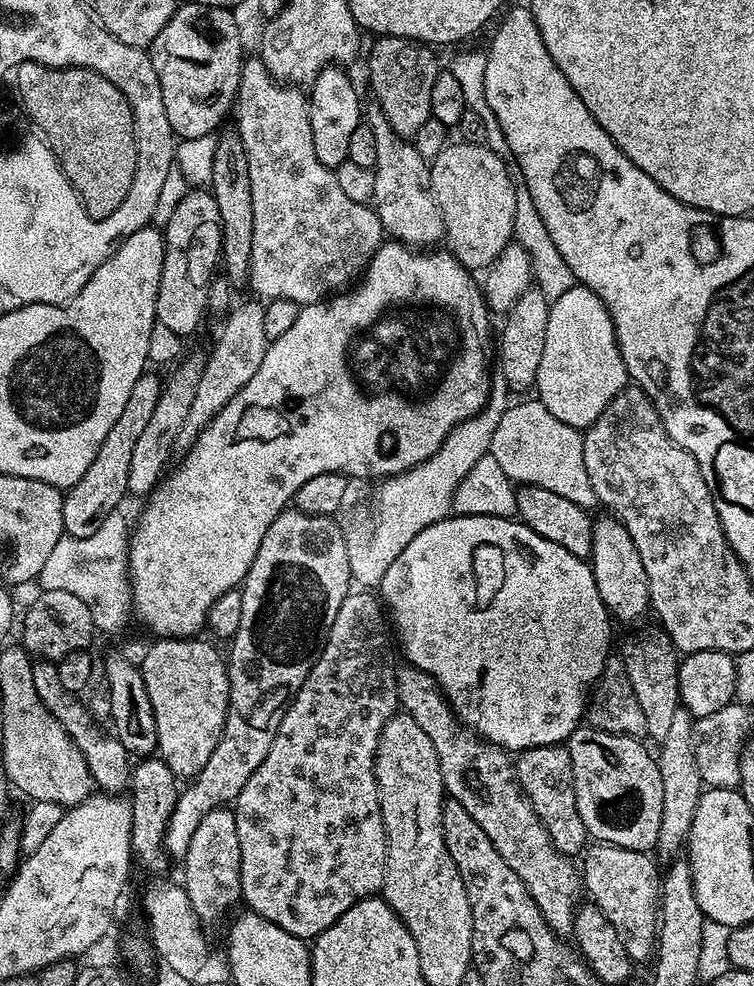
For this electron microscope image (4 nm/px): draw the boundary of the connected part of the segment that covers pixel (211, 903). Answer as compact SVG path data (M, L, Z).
M231 807L213 808L202 822L198 822L198 830L194 830L194 838L190 838L190 850L186 850L182 867L182 887L190 898L194 914L205 925L222 919L236 903L241 903L242 850L238 847L236 813Z

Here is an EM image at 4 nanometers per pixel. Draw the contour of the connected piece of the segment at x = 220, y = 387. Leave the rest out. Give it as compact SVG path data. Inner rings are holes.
M251 299L245 304L237 303L227 313L229 316L225 318L224 325L216 336L216 345L213 346L212 353L207 353L202 378L198 382L198 394L194 394L190 414L186 414L186 426L182 426L179 443L181 449L191 448L196 435L218 415L226 402L230 402L230 398L234 398L234 394L238 394L238 390L242 390L242 386L246 386L246 382L250 382L250 378L254 378L254 374L258 374L258 366L262 366L262 358L266 358L270 342L266 338L266 329L262 326L264 304L259 299Z

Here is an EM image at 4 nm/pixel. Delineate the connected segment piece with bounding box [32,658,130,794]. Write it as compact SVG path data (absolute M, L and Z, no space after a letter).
M43 658L37 659L32 665L34 674L34 690L38 690L38 698L42 698L42 704L70 734L74 746L82 750L82 758L86 758L86 766L92 775L93 785L97 789L109 794L123 793L123 788L127 787L130 780L130 753L122 746L122 742L116 740L115 735L106 733L100 729L98 721L92 717L92 712L80 701L81 697L77 693L66 690L66 686L58 678L58 670L55 663Z

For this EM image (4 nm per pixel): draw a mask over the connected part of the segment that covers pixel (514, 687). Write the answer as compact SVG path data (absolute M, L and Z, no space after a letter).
M448 514L445 520L433 519L432 524L426 526L422 534L415 536L410 541L410 546L406 546L406 550L402 550L398 558L394 558L394 562L390 562L390 570L386 570L378 585L378 592L390 617L391 627L396 627L395 639L400 639L400 644L404 647L404 656L408 659L405 661L417 672L425 672L436 680L445 700L451 704L456 719L465 729L475 732L480 739L498 744L505 750L523 750L547 744L563 745L569 734L581 727L586 716L589 695L610 655L608 647L612 644L614 627L609 610L602 602L602 594L598 594L591 563L570 554L570 550L558 546L558 542L550 542L550 538L534 534L534 530L520 523L519 519Z

